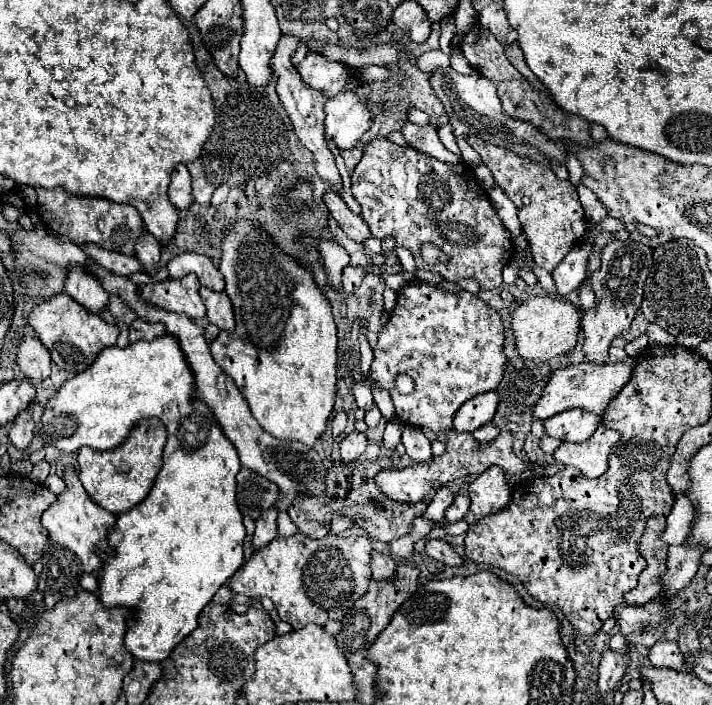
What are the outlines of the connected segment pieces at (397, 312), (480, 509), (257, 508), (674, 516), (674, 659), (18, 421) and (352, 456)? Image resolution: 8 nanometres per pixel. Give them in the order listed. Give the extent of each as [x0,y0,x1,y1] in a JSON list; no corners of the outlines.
[[371,282,507,432],[465,466,511,524],[237,468,279,520],[661,494,693,546],[649,642,685,670],[9,408,35,450],[339,432,367,462]]

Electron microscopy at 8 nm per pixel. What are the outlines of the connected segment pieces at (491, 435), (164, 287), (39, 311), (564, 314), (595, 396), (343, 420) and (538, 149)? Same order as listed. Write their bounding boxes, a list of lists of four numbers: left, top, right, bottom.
[[473,422,499,442],[141,274,205,320],[27,294,119,374],[511,296,581,360],[533,358,633,420],[332,411,347,439],[429,68,567,166]]

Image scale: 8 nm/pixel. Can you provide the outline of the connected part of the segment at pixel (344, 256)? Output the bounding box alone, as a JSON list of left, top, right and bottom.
[317,240,349,288]

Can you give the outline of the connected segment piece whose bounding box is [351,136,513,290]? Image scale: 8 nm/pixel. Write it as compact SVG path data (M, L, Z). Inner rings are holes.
M379 136L377 140L373 140L365 146L365 154L351 174L351 192L353 192L353 198L363 208L361 216L367 222L371 234L379 240L393 238L399 248L407 248L415 258L417 268L439 272L449 282L459 282L461 278L475 278L481 282L481 290L491 290L491 288L501 286L501 282L503 282L501 270L513 256L513 244L511 244L509 232L505 230L501 218L497 216L497 212L493 208L493 204L487 202L489 198L487 198L483 186L477 182L471 166L467 166L463 162L445 164L445 162L425 156L409 146L397 146L391 140ZM425 242L435 244L441 252L449 254L451 260L447 264L423 262L421 246Z

